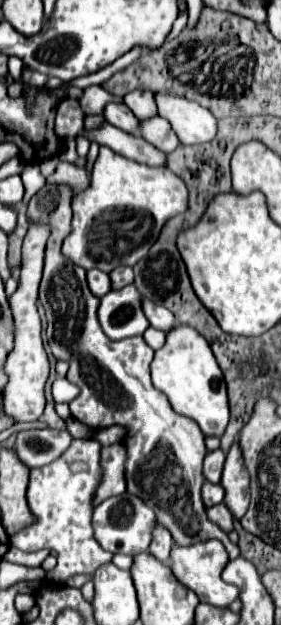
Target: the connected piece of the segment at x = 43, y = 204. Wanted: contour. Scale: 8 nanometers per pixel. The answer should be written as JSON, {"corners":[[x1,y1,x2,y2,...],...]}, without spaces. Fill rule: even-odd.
{"corners":[[44,185,30,199,28,217,30,217,30,221,38,219,38,223,50,223,50,227,52,227,52,235,46,245,44,277,40,283,40,303,46,311,46,319,48,319,46,335,48,335,52,355,56,359,68,361,70,369,68,369,66,377,68,377,68,381,72,381,74,385,80,387,80,395,74,401,70,401,72,417,86,423,94,431,98,431,102,427,110,427,110,425,124,425,128,429,128,433,126,433,126,445,130,451,128,461,126,461,128,493,138,495,140,499,146,499,146,503,150,503,150,507,154,507,158,511,160,523,172,533,176,545,194,545,200,541,217,539,226,547,230,559,236,559,240,555,238,545,234,545,228,539,228,535,216,523,212,523,208,519,206,505,202,501,202,485,206,483,202,467,204,467,204,457,208,451,206,451,204,435,202,435,198,423,190,421,184,415,174,413,166,395,160,393,158,389,154,389,154,385,150,381,150,361,154,359,154,349,150,349,146,345,144,337,138,335,138,337,128,337,122,341,112,341,104,335,98,315,96,315,100,299,90,293,88,283,86,283,86,271,82,267,74,265,72,261,68,261,60,253,62,239,70,233,70,219,72,219,70,201,72,201,70,191,66,191,66,187]]}

